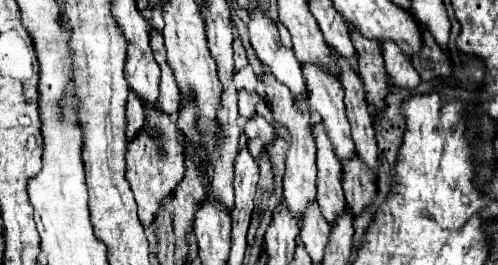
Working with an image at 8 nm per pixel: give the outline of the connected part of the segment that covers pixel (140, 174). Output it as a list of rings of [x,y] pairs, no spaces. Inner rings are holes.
[[[156,108],[156,114],[146,116],[142,130],[136,134],[134,140],[128,142],[128,150],[126,150],[126,178],[136,196],[138,218],[144,226],[152,224],[154,214],[160,208],[162,200],[176,188],[176,184],[184,176],[184,156],[186,156],[186,148],[182,144],[174,118],[170,114],[164,114],[160,108]],[[148,122],[156,122],[156,126],[160,126],[162,142],[156,142],[156,140],[152,140],[152,134],[146,134]],[[160,150],[164,150],[164,156],[158,154]]]

